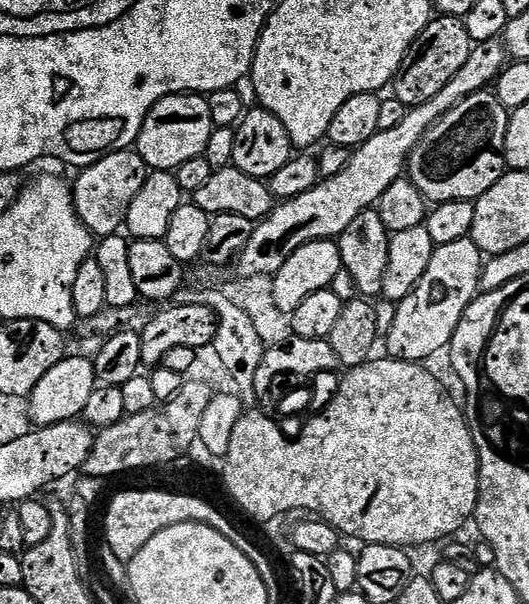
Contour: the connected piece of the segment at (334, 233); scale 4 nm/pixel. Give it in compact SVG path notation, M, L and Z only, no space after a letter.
M500 38L474 46L467 57L467 65L431 97L431 101L423 101L423 105L406 110L403 121L395 125L395 129L378 131L377 134L352 152L346 167L329 178L322 178L315 189L303 193L294 199L278 202L273 212L254 226L251 241L243 249L236 260L235 268L242 280L258 277L272 277L279 269L283 269L283 261L308 243L316 239L336 240L359 217L359 213L376 208L377 202L391 189L391 185L406 174L409 156L419 145L419 141L434 127L459 101L477 91L486 90L507 66L505 44Z

